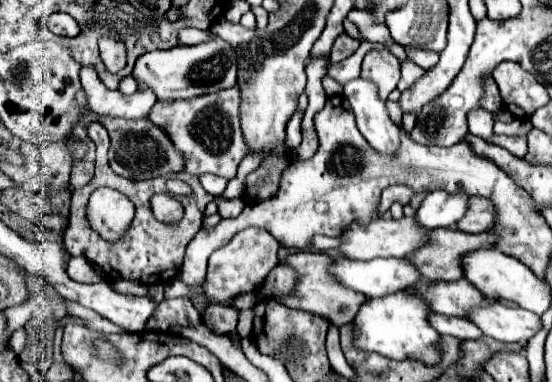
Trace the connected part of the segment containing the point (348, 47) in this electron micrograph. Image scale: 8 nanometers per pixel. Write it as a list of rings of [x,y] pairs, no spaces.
[[[342,33],[332,46],[330,60],[332,62],[340,62],[348,58],[358,49],[359,45],[360,42],[358,40],[349,37],[346,33]]]

